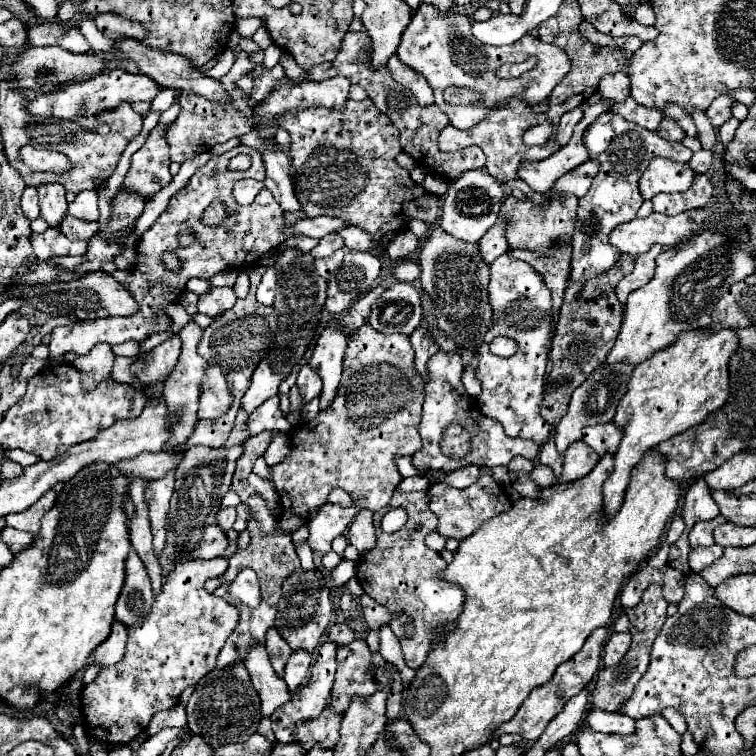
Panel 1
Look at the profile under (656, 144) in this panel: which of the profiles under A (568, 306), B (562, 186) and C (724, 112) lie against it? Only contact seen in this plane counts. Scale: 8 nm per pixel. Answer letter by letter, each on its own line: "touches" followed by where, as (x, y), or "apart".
A: touches (598, 274)
B: touches (594, 176)
C: apart

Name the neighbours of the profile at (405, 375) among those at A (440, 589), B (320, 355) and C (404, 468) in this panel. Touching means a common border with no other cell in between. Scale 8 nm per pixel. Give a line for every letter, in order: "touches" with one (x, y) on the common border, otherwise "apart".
A: touches (385, 505)
B: touches (340, 378)
C: touches (396, 464)

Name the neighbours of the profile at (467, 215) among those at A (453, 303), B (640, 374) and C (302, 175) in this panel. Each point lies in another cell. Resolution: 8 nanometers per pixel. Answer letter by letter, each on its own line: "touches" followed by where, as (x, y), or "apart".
A: touches (457, 237)
B: apart
C: touches (439, 206)

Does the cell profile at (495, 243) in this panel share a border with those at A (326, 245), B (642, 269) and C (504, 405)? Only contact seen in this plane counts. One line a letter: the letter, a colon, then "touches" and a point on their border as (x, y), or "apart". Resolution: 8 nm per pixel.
A: apart
B: apart
C: touches (498, 257)

